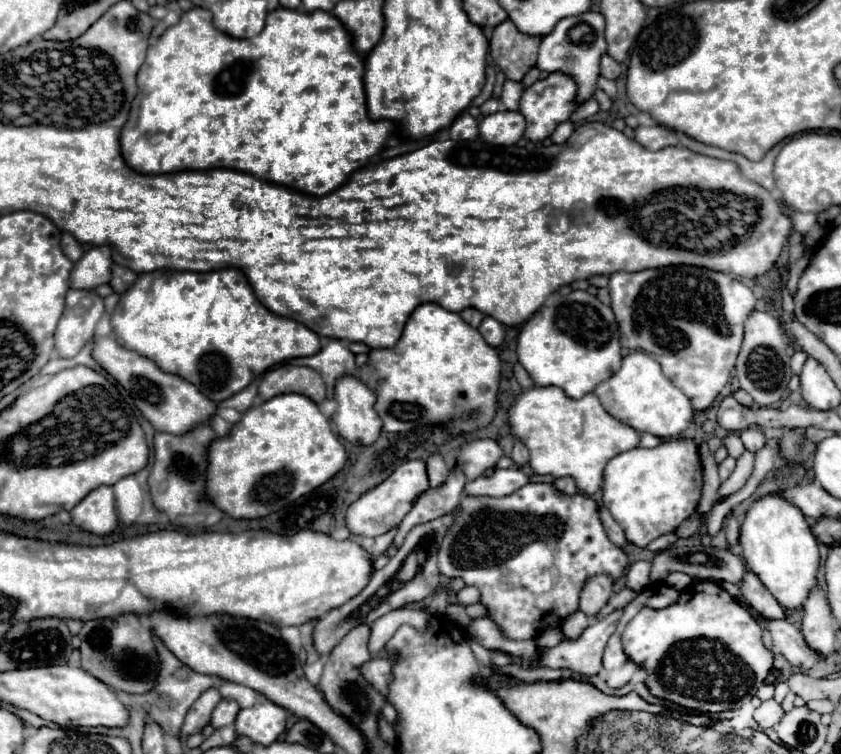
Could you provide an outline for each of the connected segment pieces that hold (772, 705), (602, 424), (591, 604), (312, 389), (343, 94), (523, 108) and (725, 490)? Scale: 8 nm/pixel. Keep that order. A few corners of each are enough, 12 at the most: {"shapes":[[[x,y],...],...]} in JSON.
{"shapes":[[[775,700],[761,702],[753,718],[761,728],[771,728],[783,716]],[[533,386],[507,410],[535,474],[589,496],[639,446],[593,392]],[[607,574],[591,576],[579,610],[593,618],[613,596]],[[283,364],[265,372],[259,398],[285,392],[319,404],[325,382],[305,366]],[[191,8],[137,74],[143,174],[323,196],[395,130],[329,12]],[[549,74],[523,92],[525,138],[549,138],[575,108],[575,82]],[[743,452],[733,474],[719,486],[721,498],[743,488],[755,456]]]}

